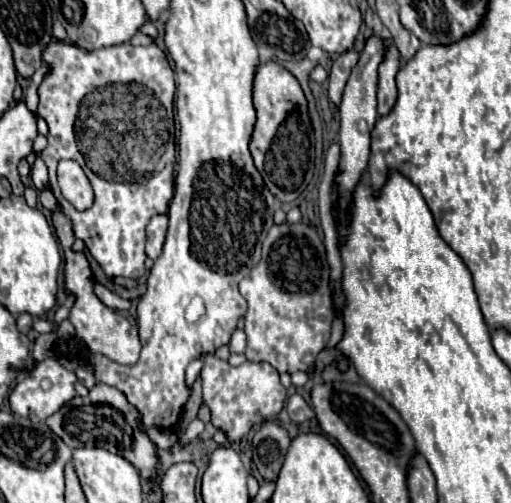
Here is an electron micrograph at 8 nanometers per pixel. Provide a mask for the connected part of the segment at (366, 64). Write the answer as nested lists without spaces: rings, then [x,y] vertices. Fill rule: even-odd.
[[[372,35],[366,39],[366,45],[360,53],[360,59],[356,67],[352,69],[352,75],[344,87],[342,103],[340,103],[340,165],[338,165],[338,175],[334,177],[338,183],[338,193],[340,193],[340,209],[346,209],[350,203],[350,191],[362,177],[368,155],[370,155],[370,131],[374,129],[374,123],[378,119],[376,113],[376,85],[378,85],[378,65],[384,61],[386,55],[386,43],[382,37]]]

